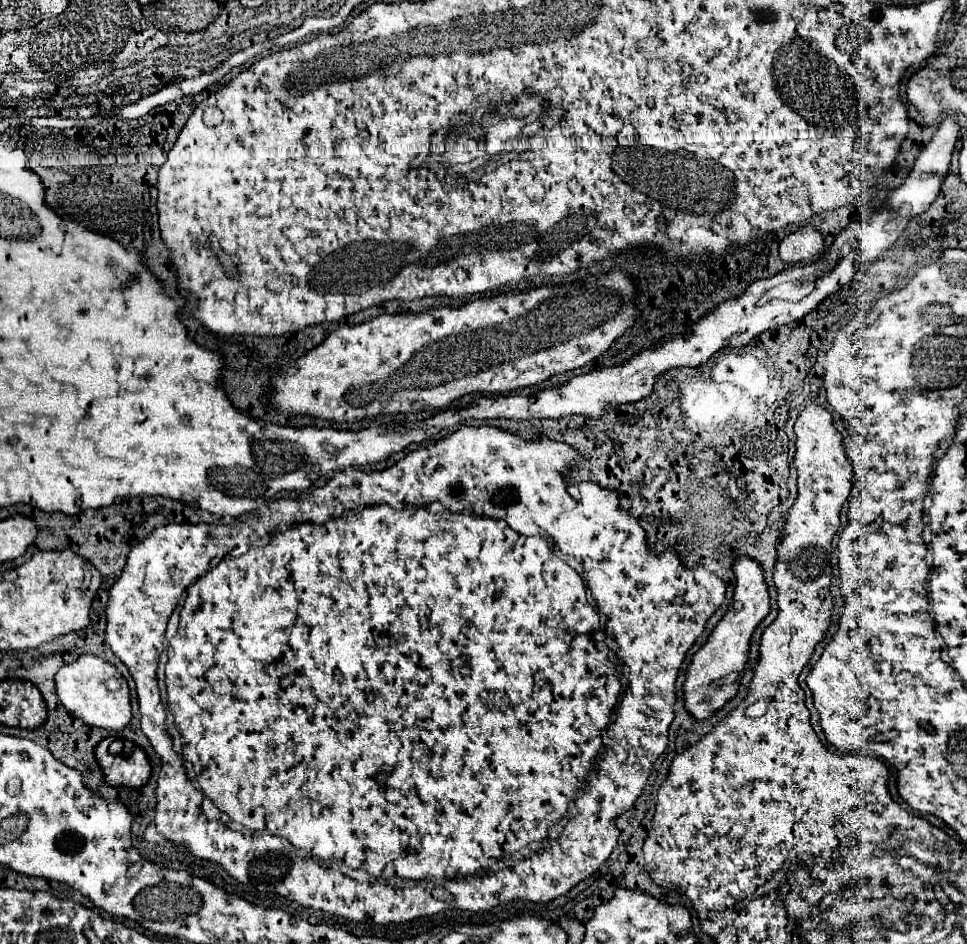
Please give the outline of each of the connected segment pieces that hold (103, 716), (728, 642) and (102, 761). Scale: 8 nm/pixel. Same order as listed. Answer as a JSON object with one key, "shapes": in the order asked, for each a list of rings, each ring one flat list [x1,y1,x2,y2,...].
{"shapes":[[[81,654,75,662,65,664,57,676,57,696,63,702,63,706,77,714,83,722,97,728,107,730,123,730,131,720,131,704,129,704,129,686,123,676,119,676,119,670,105,662,103,658,95,654]],[[739,558,733,566,737,586,733,594,733,602,727,610,727,614,719,620,719,624,713,628,709,640,699,648,699,652,693,656,687,678,683,684,683,694,685,694,685,710,695,718,695,720,705,720,717,710,721,710,731,698,735,698,739,688,725,686,719,690,711,688,713,680,719,680,731,672,743,674,747,668,749,660,749,646,751,646,751,636,759,622,769,614,769,592,763,580,763,570,761,564,751,560,751,558]],[[105,738,95,748,97,762,113,786,127,786,127,788,139,788,143,786,151,776,151,764,145,754,145,750,129,740,125,740,123,754,111,754,109,746,115,738]]]}

